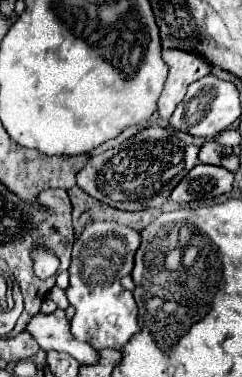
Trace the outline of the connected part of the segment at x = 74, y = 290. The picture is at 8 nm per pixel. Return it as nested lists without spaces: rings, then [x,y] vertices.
[[[91,222],[73,244],[71,282],[67,298],[75,306],[71,334],[75,340],[91,344],[95,350],[121,350],[141,328],[137,324],[137,304],[119,280],[133,270],[133,256],[139,248],[139,234],[117,222]]]

